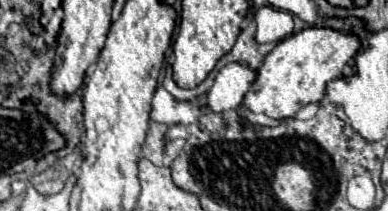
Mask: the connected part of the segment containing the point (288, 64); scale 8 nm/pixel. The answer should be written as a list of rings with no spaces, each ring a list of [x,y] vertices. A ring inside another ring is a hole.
[[[306,28],[280,40],[256,70],[256,80],[246,92],[242,108],[246,112],[264,112],[272,120],[286,120],[296,116],[302,106],[310,102],[322,102],[326,84],[342,76],[344,66],[356,56],[358,48],[360,40],[356,36],[328,28]]]

